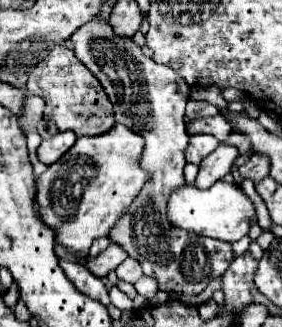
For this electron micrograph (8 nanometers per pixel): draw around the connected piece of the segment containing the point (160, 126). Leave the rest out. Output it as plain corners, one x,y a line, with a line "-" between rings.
87,22
73,36
75,56
91,70
91,74
105,86
105,92
113,104
115,120
137,134
143,134
145,148
141,154
141,166
149,174
149,182
143,184
137,198
127,208
127,214
119,218
111,228
111,242
123,246
127,254
143,266
143,274
157,280
163,292
199,294
205,286
223,276
235,254
231,244
205,238
179,230
167,220
167,194
185,186
185,148
189,134
185,130
185,104
189,100
189,86
169,66
157,64
147,58
141,48
129,40
111,32
107,22

